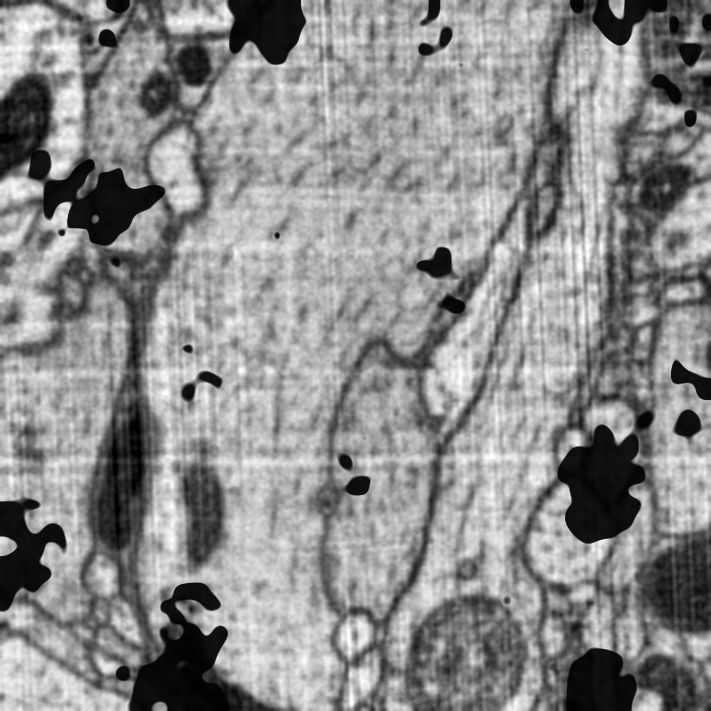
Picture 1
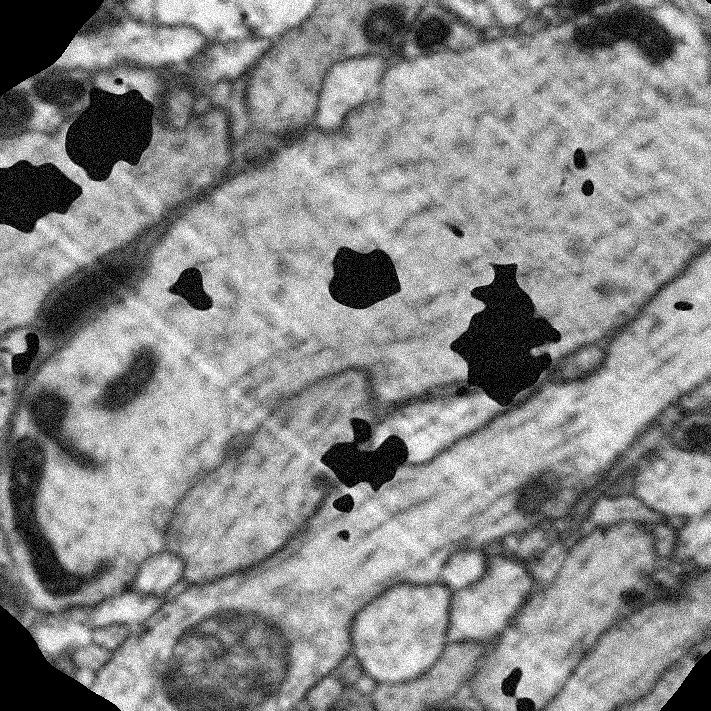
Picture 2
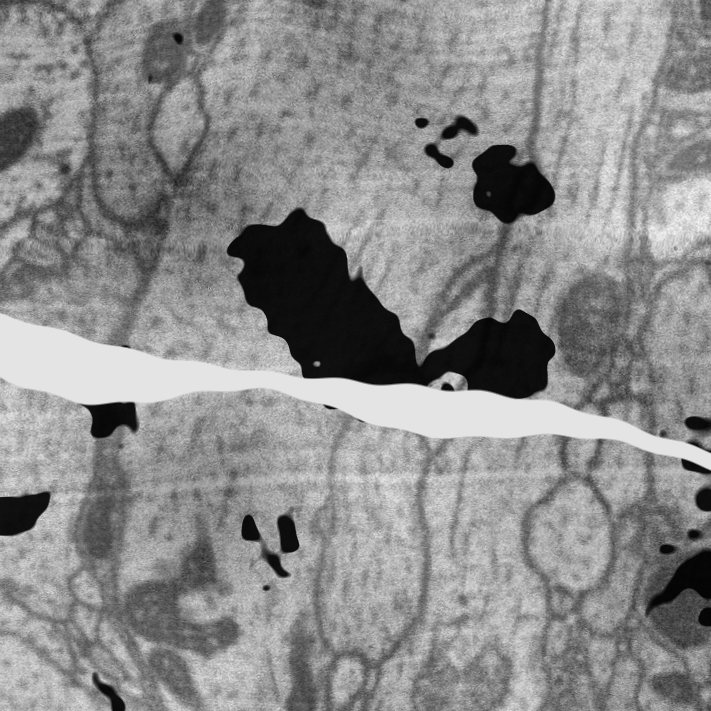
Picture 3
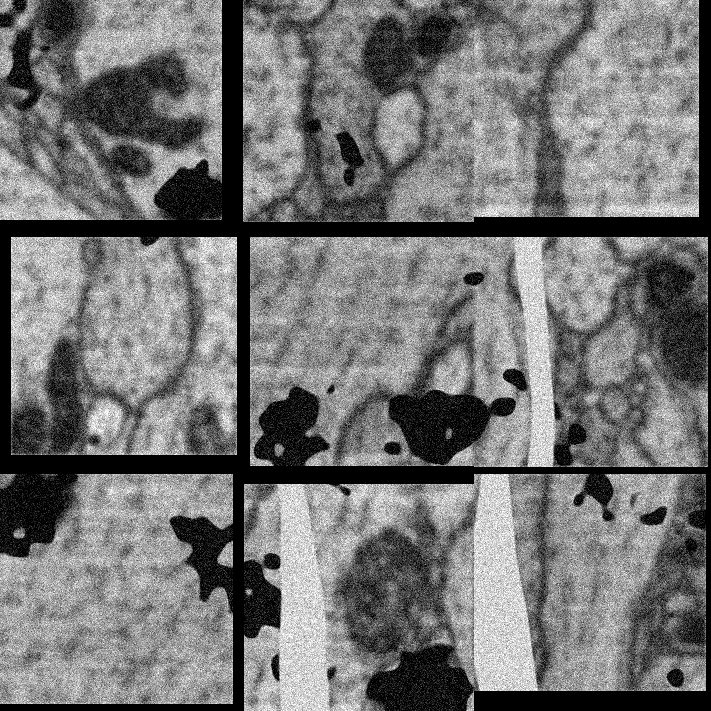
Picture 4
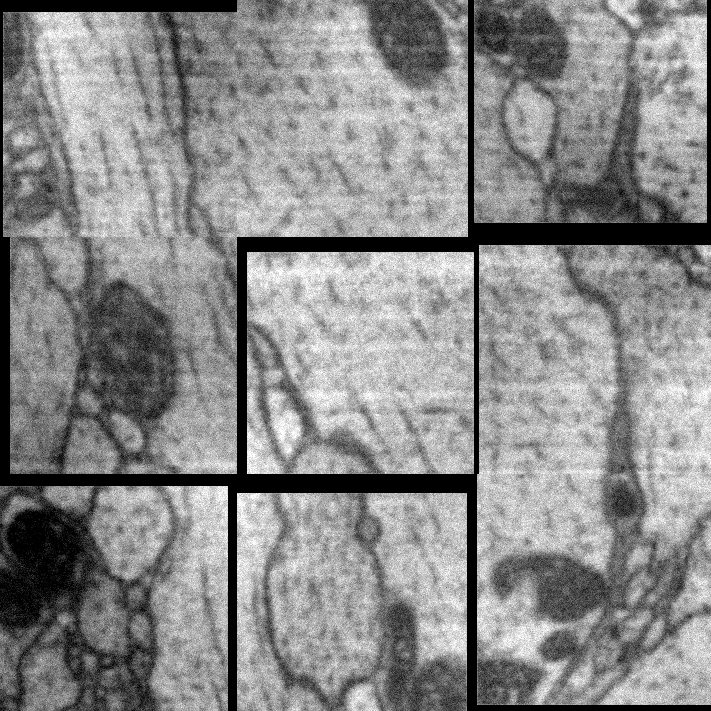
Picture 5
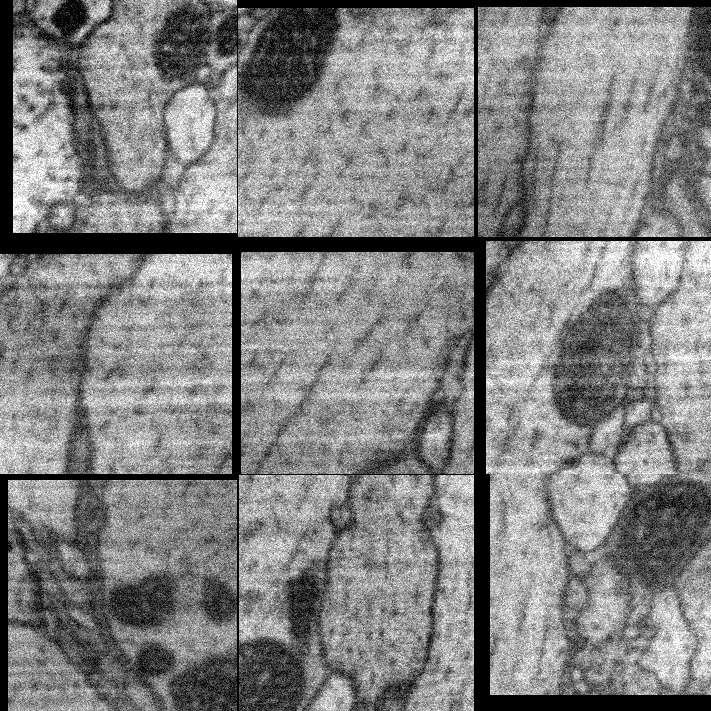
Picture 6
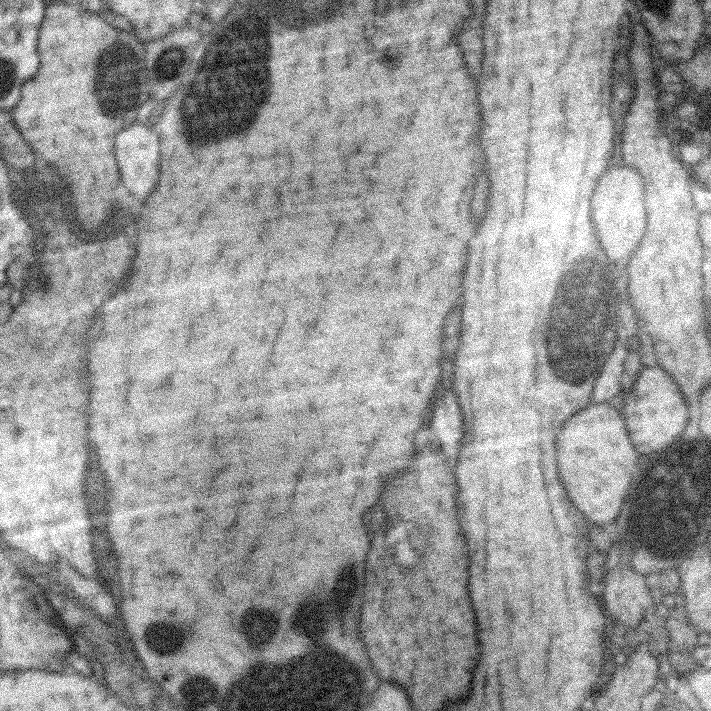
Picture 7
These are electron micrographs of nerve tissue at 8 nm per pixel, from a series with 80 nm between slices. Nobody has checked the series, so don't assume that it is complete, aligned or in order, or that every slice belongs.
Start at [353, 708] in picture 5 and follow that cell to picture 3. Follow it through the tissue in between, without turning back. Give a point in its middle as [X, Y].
[346, 680]

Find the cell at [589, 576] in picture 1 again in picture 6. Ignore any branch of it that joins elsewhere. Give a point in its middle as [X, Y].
[588, 490]

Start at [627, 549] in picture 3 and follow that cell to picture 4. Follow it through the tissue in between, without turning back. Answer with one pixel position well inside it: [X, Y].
[609, 355]

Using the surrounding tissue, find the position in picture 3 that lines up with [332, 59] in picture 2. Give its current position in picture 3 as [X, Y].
[146, 128]

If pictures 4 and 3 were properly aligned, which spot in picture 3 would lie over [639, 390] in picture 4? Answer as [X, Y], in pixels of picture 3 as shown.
[628, 647]

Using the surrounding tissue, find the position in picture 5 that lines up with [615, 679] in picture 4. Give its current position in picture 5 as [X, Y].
[98, 236]

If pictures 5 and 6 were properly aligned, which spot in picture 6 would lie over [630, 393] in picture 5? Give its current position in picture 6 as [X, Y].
[79, 403]

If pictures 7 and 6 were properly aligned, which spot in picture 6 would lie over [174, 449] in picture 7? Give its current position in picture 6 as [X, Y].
[155, 432]

